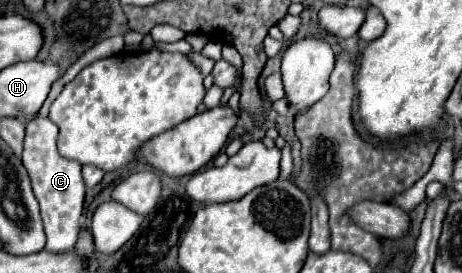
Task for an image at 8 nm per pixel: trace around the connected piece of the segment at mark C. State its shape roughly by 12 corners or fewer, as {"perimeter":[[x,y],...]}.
{"perimeter":[[49,118],[27,124],[23,166],[45,250],[71,252],[81,228],[81,164],[57,150]]}

